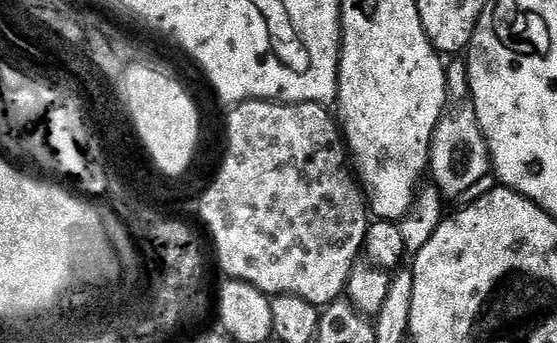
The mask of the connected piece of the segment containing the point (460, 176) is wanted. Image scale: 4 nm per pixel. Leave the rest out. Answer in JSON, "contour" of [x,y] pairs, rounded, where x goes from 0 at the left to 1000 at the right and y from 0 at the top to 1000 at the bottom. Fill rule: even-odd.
{"contour":[[[811,222],[811,239],[815,239],[815,245],[810,245],[804,257],[815,257],[815,268],[819,268],[819,297],[822,297],[822,303],[815,303],[815,327],[808,327],[808,344],[792,344],[792,350],[786,353],[785,376],[779,385],[779,414],[772,429],[772,484],[768,493],[770,516],[777,519],[781,542],[804,583],[811,583],[829,569],[847,542],[855,539],[858,531],[856,519],[865,525],[873,513],[878,516],[883,496],[880,440],[874,437],[873,405],[869,405],[865,382],[860,373],[860,347],[855,344],[853,309],[844,309],[844,303],[840,303],[840,292],[837,292],[837,262],[844,251],[826,245],[826,239],[829,239],[829,222]],[[822,440],[831,440],[833,446],[844,452],[844,490],[847,499],[855,501],[856,519],[844,507],[835,513],[835,507],[822,493]]]}

